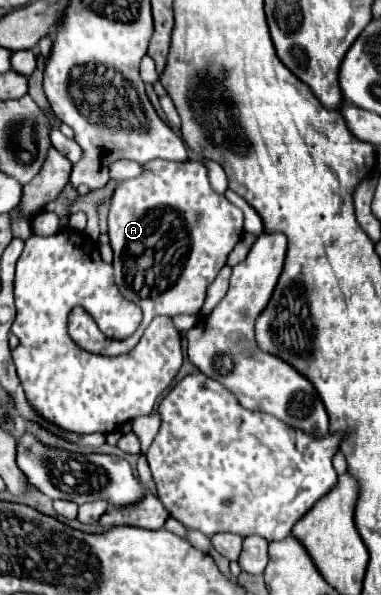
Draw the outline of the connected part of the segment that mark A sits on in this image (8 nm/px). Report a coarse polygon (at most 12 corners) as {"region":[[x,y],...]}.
{"region":[[152,160],[112,194],[114,280],[144,320],[120,356],[154,316],[196,314],[242,238],[242,210],[202,160]]}

